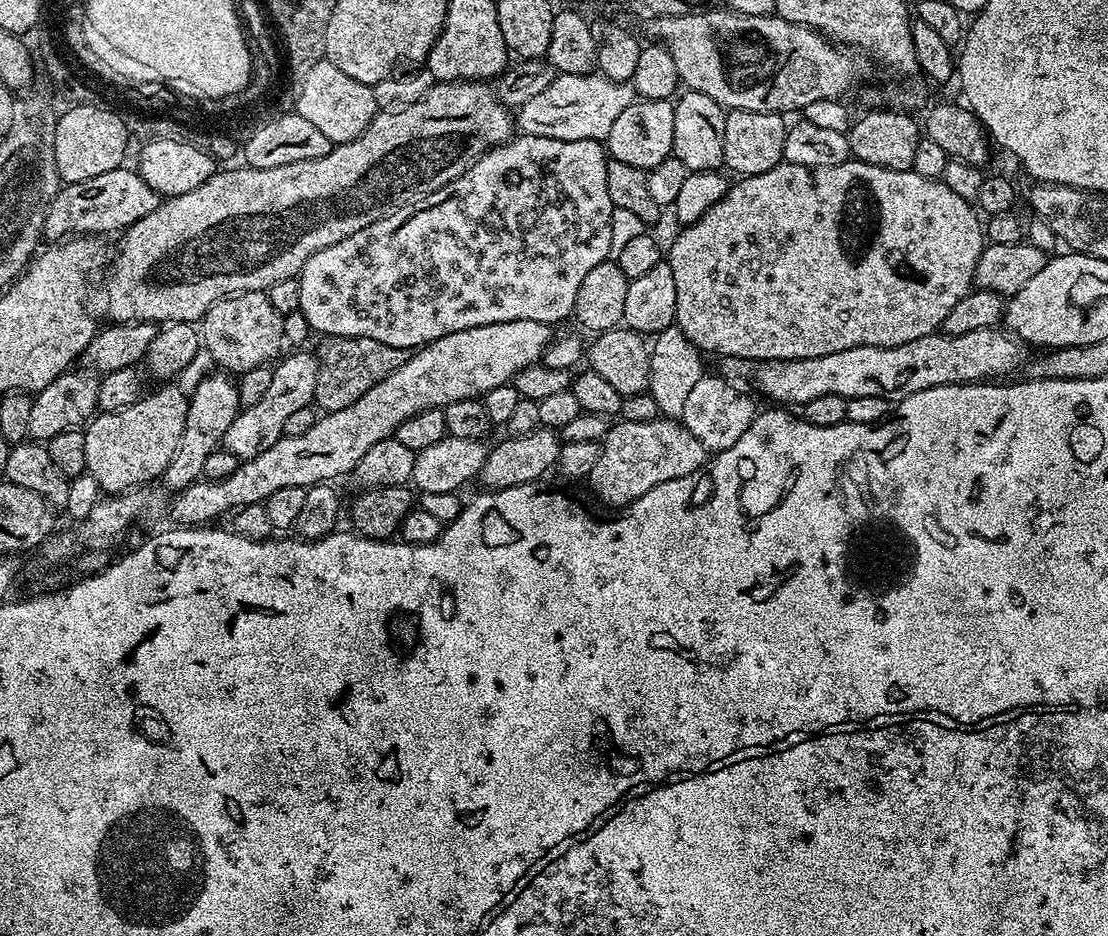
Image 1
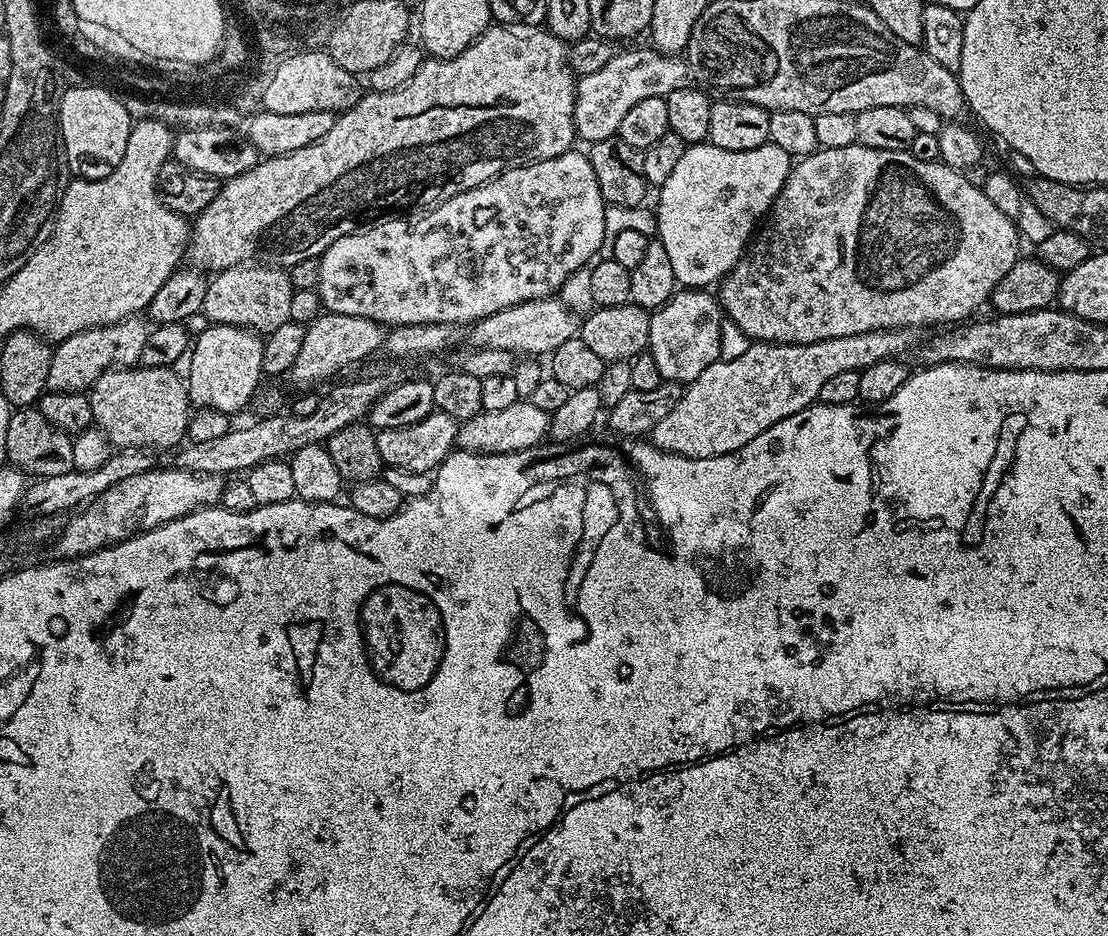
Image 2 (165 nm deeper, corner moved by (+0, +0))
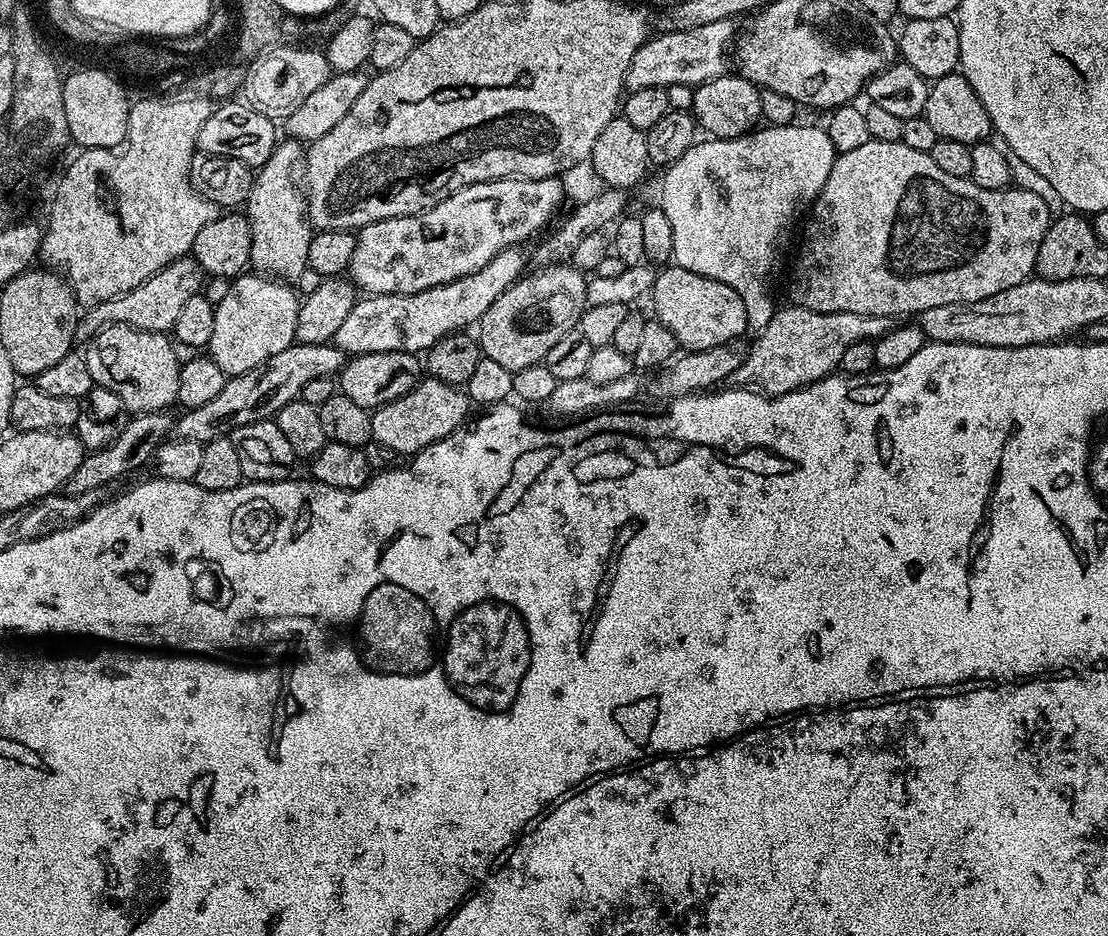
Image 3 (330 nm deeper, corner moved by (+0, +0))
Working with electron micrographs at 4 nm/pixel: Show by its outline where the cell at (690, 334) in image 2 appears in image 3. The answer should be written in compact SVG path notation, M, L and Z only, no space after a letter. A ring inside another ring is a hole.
M675 266L661 267L656 273L656 281L650 293L651 300L656 307L655 319L660 320L662 326L670 330L670 334L674 334L681 349L690 352L722 346L722 342L741 339L749 331L746 306L742 306L742 298L738 298L730 286L714 278L694 274L694 270Z

